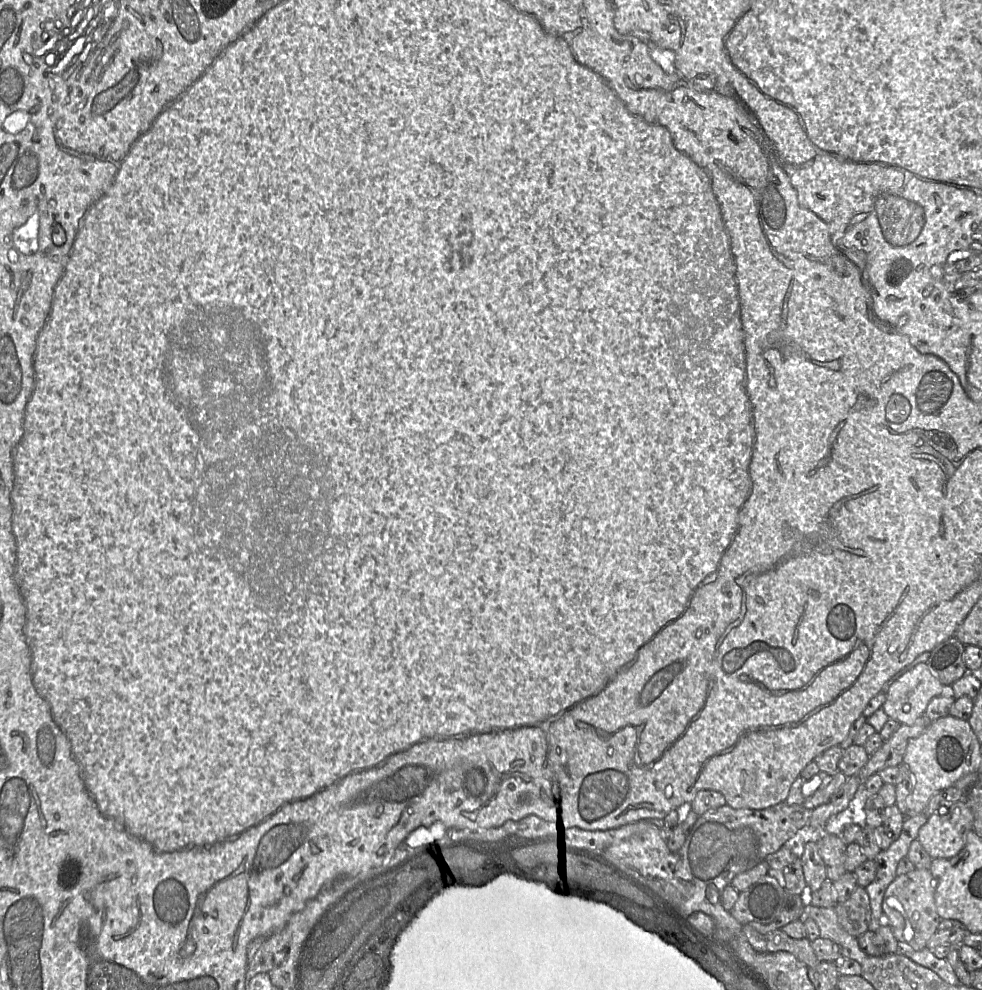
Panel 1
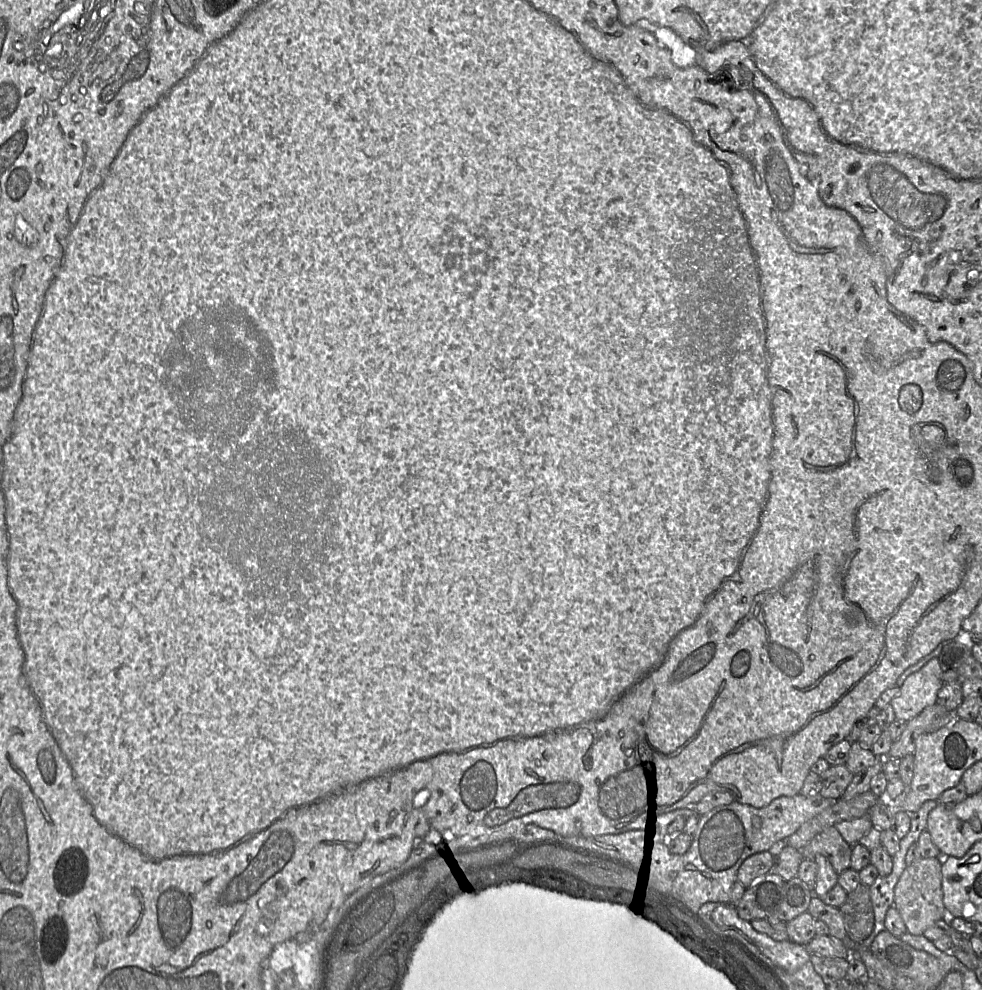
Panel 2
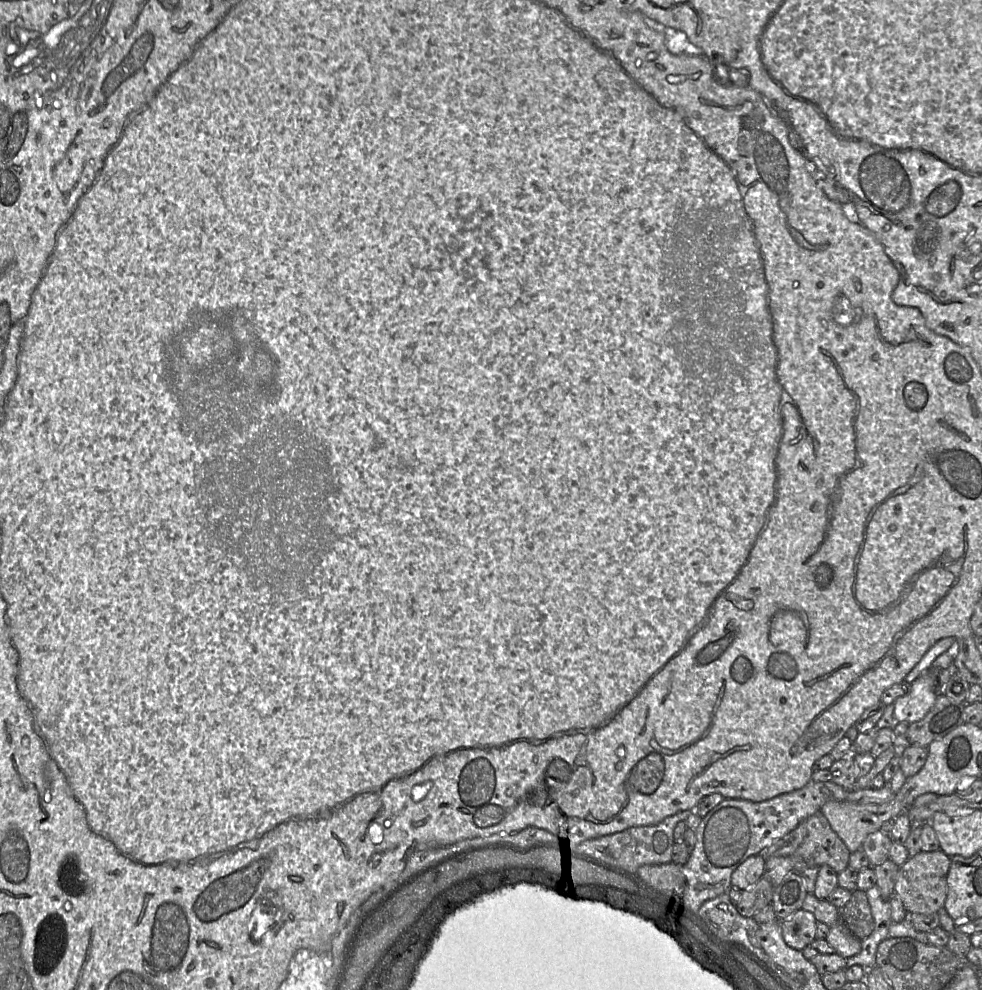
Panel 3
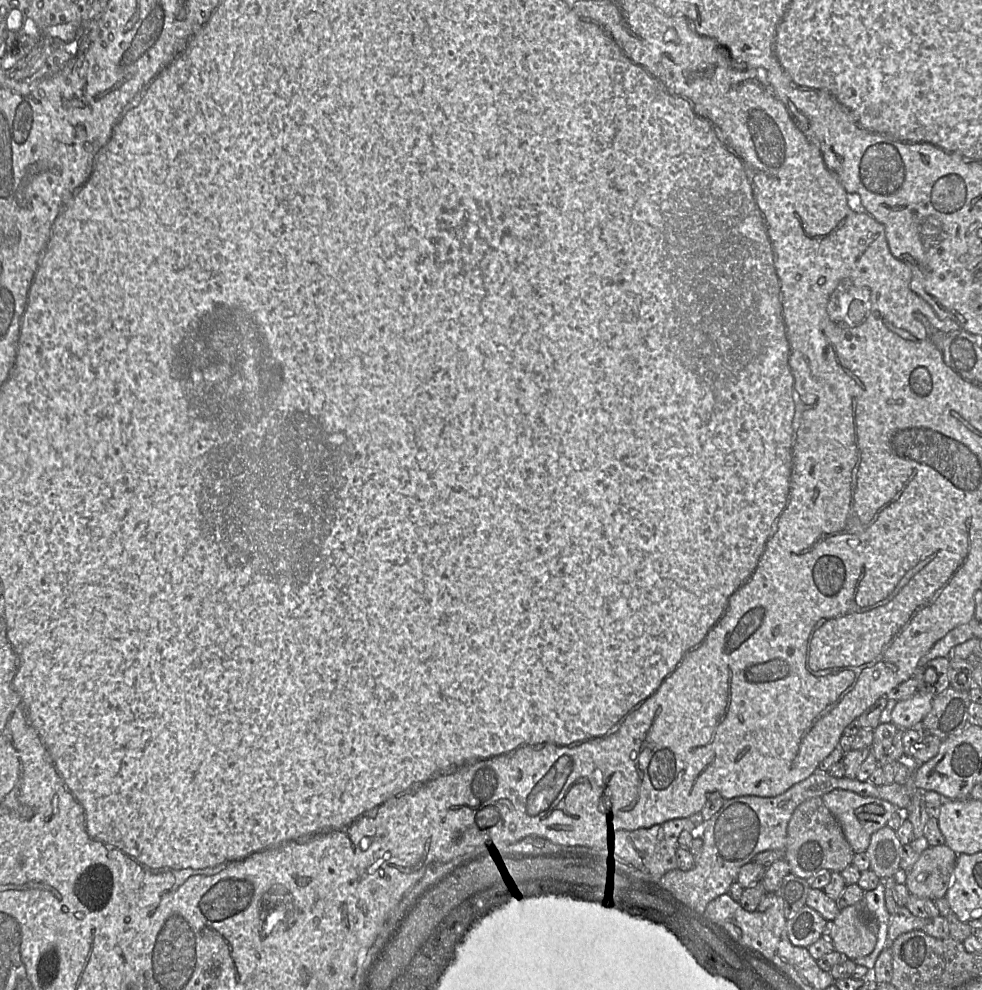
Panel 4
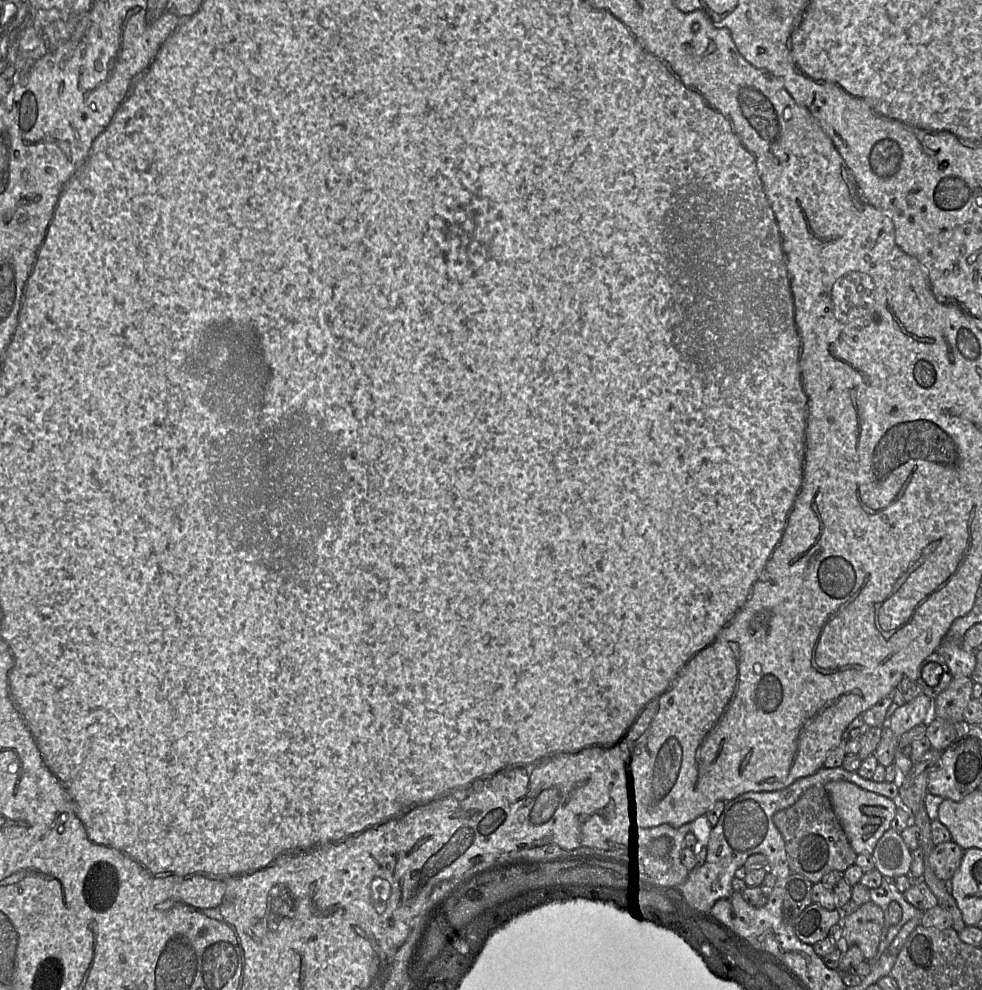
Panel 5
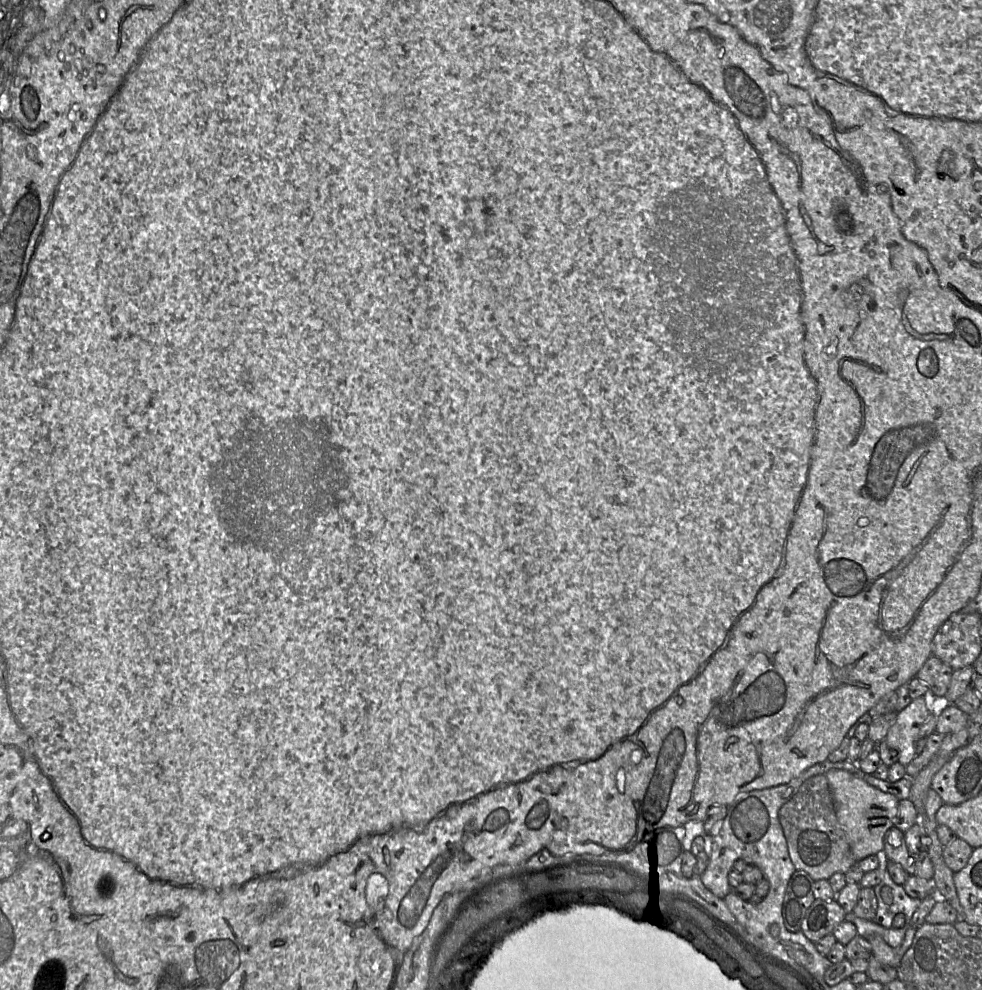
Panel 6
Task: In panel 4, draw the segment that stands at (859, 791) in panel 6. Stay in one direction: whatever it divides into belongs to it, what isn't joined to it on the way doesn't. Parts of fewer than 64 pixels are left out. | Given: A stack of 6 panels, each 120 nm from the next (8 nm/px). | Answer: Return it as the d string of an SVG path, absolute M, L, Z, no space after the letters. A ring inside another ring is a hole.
M835 789L822 797L824 805L837 819L855 853L867 850L873 833L886 826L898 810L888 801Z

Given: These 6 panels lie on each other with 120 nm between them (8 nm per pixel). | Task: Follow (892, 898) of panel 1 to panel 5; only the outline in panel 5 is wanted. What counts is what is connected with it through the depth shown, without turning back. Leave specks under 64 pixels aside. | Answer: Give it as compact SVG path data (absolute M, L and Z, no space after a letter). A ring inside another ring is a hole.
M953 841L935 845L928 862L935 876L949 882L960 866L965 850Z

